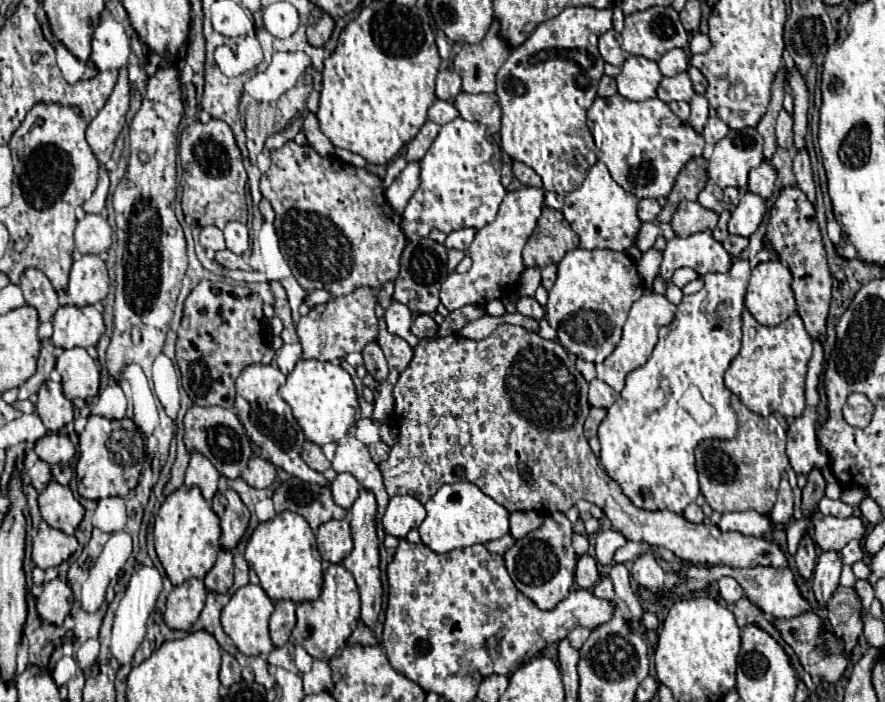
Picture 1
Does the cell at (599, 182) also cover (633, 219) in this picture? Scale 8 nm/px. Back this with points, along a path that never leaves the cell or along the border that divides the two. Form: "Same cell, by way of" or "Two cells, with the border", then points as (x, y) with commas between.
Same cell, by way of (612, 205)

